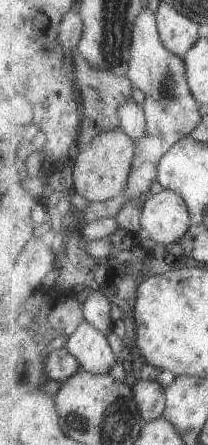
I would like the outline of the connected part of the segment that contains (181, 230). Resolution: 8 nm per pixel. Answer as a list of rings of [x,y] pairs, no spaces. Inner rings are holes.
[[[167,189],[149,197],[142,210],[141,222],[144,234],[166,245],[181,242],[192,223],[183,196]]]

